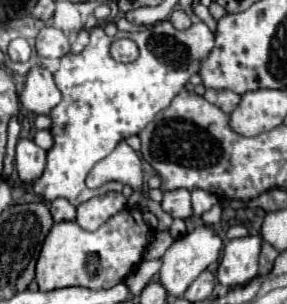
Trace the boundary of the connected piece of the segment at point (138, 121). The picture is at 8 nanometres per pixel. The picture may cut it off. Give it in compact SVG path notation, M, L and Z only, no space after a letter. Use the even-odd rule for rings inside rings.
M164 20L144 32L118 32L114 38L106 36L100 26L92 28L90 44L78 54L62 56L60 68L54 74L56 86L62 92L62 102L48 114L52 120L50 132L54 146L48 150L44 174L34 182L34 192L50 202L66 198L76 206L106 192L122 192L122 184L104 184L96 190L86 188L86 174L98 160L106 158L116 144L132 134L140 134L186 86L190 76L198 72L212 48L214 32L204 22L192 24L188 30L180 32ZM118 38L132 38L138 44L140 58L136 62L122 64L110 56L110 44Z

